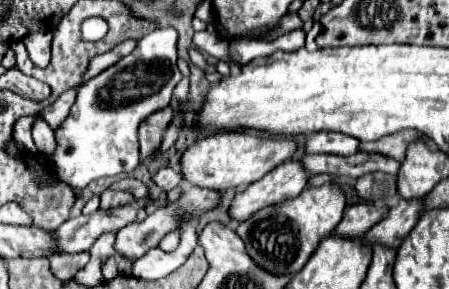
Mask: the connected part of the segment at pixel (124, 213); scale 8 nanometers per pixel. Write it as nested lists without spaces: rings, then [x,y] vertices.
[[[146,199],[134,201],[132,205],[118,207],[114,211],[96,211],[94,215],[80,215],[68,219],[54,231],[54,253],[82,253],[102,235],[102,231],[116,233],[124,225],[136,219],[138,207],[144,207]]]

